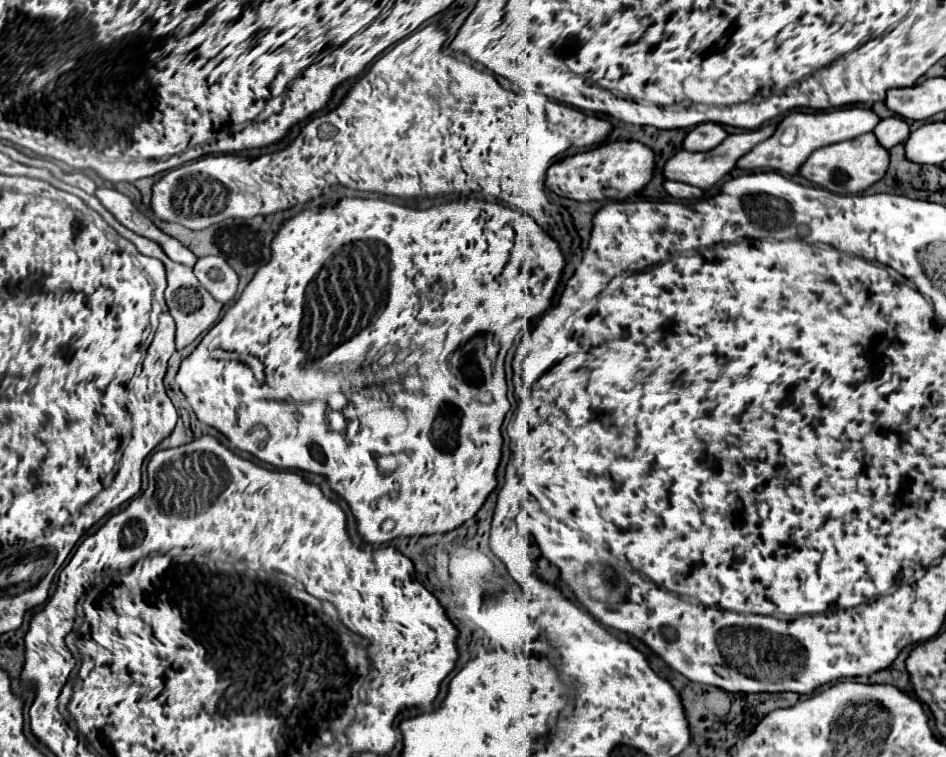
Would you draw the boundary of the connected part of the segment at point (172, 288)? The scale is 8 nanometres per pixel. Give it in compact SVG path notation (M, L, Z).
M85 193L83 197L81 197L91 209L95 209L119 235L123 235L125 239L129 239L143 255L147 255L147 257L157 257L159 261L163 261L163 265L165 265L165 273L167 273L167 289L165 289L165 301L167 301L167 307L169 307L169 311L171 311L171 315L173 315L173 319L175 319L175 323L177 323L177 337L175 337L175 341L177 341L177 349L183 349L183 347L187 347L189 343L193 343L201 333L205 333L209 327L213 327L213 323L217 321L217 317L219 317L219 313L221 313L221 303L219 301L215 301L211 295L209 295L209 291L205 291L203 287L201 287L201 283L197 281L197 277L193 275L193 269L191 267L185 267L185 265L179 265L179 263L175 263L175 261L171 261L167 255L165 255L165 251L157 245L157 243L153 243L153 241L149 241L149 239L145 239L145 237L141 237L141 235L135 235L133 231L129 231L127 227L123 227L121 223L113 223L113 219L111 219L111 213L99 203L99 199L95 197L95 195L89 195L89 193Z

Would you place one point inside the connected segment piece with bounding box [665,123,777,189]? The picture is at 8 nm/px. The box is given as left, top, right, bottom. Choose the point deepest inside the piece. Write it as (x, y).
(703, 170)

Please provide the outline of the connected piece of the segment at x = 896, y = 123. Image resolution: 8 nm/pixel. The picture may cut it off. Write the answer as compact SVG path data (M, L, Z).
M891 115L891 117L881 119L879 125L873 129L873 133L885 149L891 149L893 145L903 143L909 137L909 125L903 117Z

